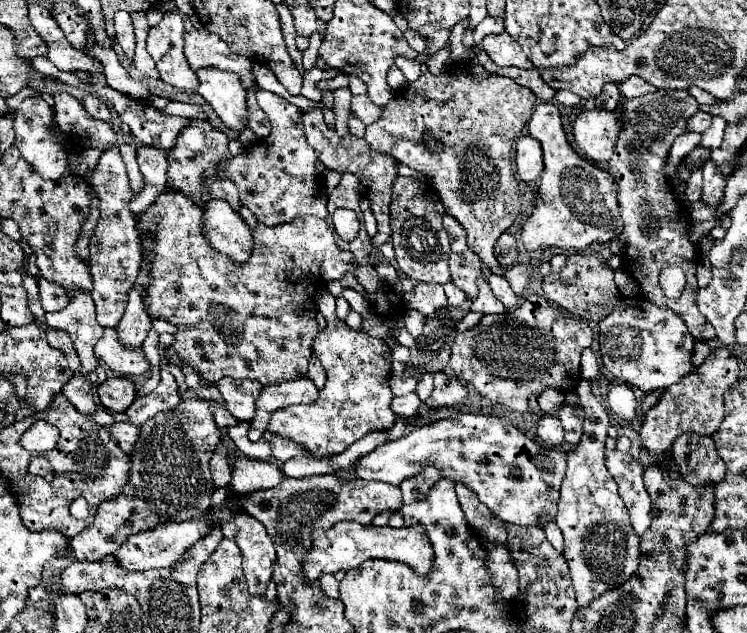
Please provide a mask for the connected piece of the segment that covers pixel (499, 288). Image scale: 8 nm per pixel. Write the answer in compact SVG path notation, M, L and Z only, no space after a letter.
M488 273L488 283L490 283L494 295L498 297L498 301L502 301L508 309L518 305L518 295L512 291L512 287L510 287L510 283L508 283L508 279L504 275Z

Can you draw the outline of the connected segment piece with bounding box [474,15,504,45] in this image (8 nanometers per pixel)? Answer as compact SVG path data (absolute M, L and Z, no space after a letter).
M486 17L478 27L476 27L476 31L474 31L474 43L478 45L480 43L480 39L482 37L486 37L486 35L490 35L490 33L502 33L504 31L504 19L500 19L500 17Z

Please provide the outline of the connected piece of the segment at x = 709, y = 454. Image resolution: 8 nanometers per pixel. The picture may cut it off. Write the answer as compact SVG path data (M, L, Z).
M680 435L672 447L672 457L686 479L692 483L718 483L724 479L726 465L720 459L712 435Z

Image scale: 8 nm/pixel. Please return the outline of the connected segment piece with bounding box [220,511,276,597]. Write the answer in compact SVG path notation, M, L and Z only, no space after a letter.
M236 511L232 519L220 523L226 539L232 539L242 551L242 569L250 595L262 597L268 589L272 569L276 563L276 551L264 525L244 511Z

